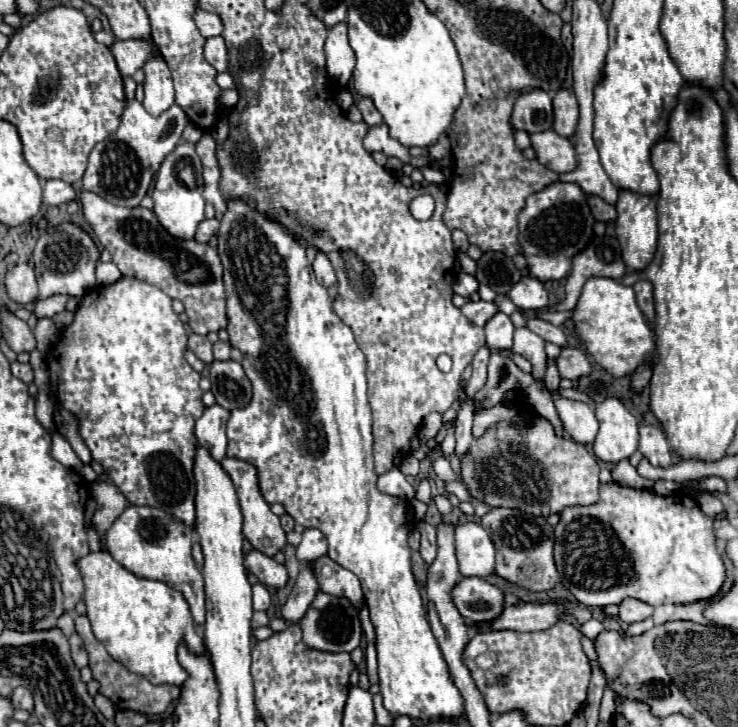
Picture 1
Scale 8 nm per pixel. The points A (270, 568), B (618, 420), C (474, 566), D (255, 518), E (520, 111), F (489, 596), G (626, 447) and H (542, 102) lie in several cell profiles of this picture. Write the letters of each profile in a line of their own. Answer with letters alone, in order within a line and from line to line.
A
B G
C
D
E H
F

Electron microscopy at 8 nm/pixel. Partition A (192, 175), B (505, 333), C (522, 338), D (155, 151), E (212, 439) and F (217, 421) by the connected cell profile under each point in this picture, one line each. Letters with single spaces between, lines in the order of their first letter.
A
B
C
D
E F

